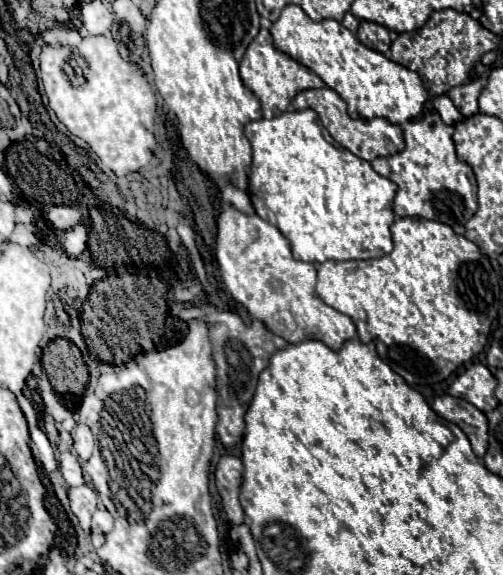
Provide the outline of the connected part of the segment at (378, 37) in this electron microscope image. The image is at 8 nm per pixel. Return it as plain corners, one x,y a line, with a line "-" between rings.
361,20
361,26
357,30
357,38
371,50
377,50
381,54
387,54
389,52
389,46
391,46
391,32
377,24
377,22
367,22
367,20

